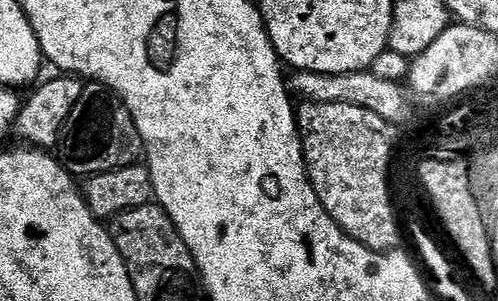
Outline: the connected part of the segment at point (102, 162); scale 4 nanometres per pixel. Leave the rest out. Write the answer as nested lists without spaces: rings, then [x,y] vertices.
[[[88,82],[82,90],[82,98],[78,98],[74,110],[70,110],[58,152],[64,167],[73,177],[87,178],[137,163],[142,156],[142,145],[138,126],[124,101],[111,88]]]

